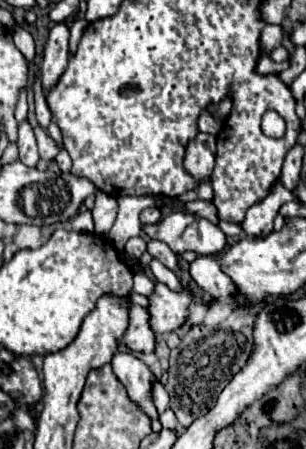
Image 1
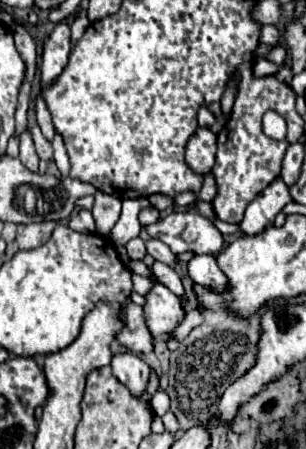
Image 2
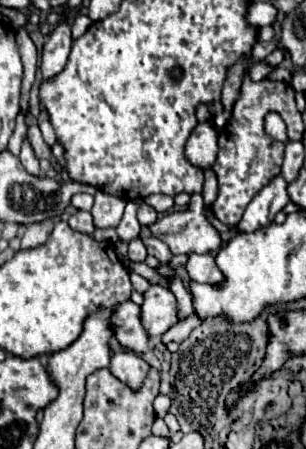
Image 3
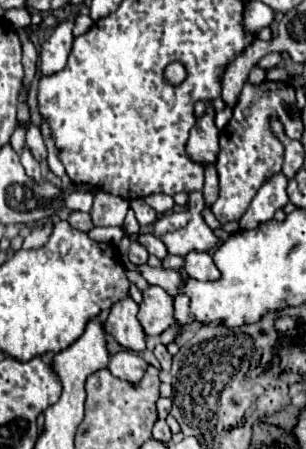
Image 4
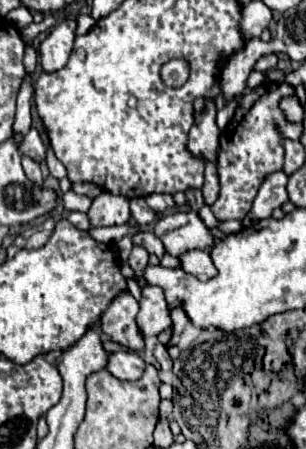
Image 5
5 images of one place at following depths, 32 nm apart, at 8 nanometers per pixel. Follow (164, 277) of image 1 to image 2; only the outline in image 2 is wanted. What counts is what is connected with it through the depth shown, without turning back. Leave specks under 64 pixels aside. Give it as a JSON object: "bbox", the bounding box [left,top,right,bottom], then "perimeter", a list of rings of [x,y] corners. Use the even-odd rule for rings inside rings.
{"bbox":[152,262,186,296],"perimeter":[[[154,262],[154,264],[152,264],[152,272],[154,272],[154,276],[156,276],[164,286],[168,286],[174,294],[186,296],[186,294],[184,294],[184,288],[182,288],[182,282],[180,282],[180,278],[178,278],[178,274],[176,274],[170,266],[166,266],[166,264],[162,264],[162,262]]]}

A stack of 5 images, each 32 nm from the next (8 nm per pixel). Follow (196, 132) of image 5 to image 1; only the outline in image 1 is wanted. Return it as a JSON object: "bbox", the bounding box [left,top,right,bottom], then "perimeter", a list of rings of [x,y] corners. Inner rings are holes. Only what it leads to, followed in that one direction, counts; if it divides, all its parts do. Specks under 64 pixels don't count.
{"bbox":[184,132,216,182],"perimeter":[[[198,132],[186,148],[184,170],[190,176],[196,176],[196,180],[202,180],[202,182],[208,180],[214,168],[214,154],[216,154],[216,138],[210,134]]]}

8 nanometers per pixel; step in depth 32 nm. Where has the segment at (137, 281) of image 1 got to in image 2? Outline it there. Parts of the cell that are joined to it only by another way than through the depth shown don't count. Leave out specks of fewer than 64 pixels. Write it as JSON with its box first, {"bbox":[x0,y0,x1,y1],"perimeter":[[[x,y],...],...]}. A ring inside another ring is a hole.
{"bbox":[132,274,154,296],"perimeter":[[[134,274],[132,280],[134,280],[134,290],[136,290],[138,294],[142,294],[142,296],[146,296],[146,294],[150,292],[150,288],[154,286],[154,282],[152,282],[150,278],[146,278],[146,276],[138,276],[138,274]]]}

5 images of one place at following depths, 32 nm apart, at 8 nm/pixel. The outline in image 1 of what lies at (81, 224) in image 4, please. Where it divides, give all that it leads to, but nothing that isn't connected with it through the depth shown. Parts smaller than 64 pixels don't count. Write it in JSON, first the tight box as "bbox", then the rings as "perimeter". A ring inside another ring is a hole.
{"bbox":[70,208,94,234],"perimeter":[[[82,208],[82,210],[70,220],[70,224],[72,224],[72,230],[76,230],[76,232],[84,232],[84,234],[92,234],[92,232],[94,232],[94,222],[92,222],[90,210],[86,210],[86,208]]]}

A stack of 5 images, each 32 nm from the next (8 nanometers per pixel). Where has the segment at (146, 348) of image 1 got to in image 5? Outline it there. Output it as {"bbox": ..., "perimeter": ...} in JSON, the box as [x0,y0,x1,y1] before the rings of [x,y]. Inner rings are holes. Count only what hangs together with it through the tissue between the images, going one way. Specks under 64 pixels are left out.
{"bbox":[100,292,144,352],"perimeter":[[[122,292],[104,312],[100,328],[114,342],[122,344],[128,350],[138,352],[144,348],[144,338],[140,336],[136,314],[138,314],[138,302],[132,298],[130,292]]]}

